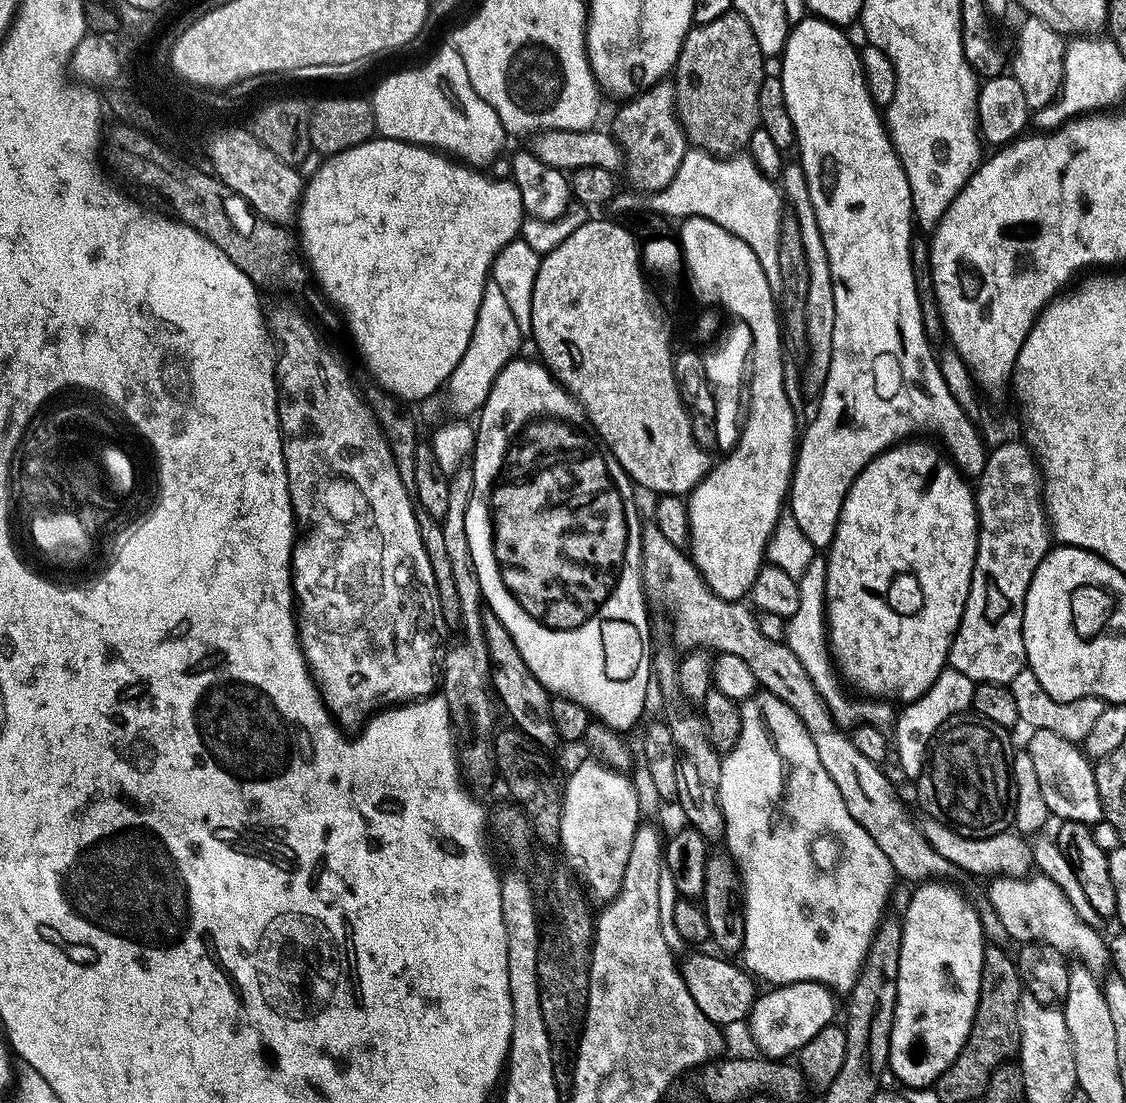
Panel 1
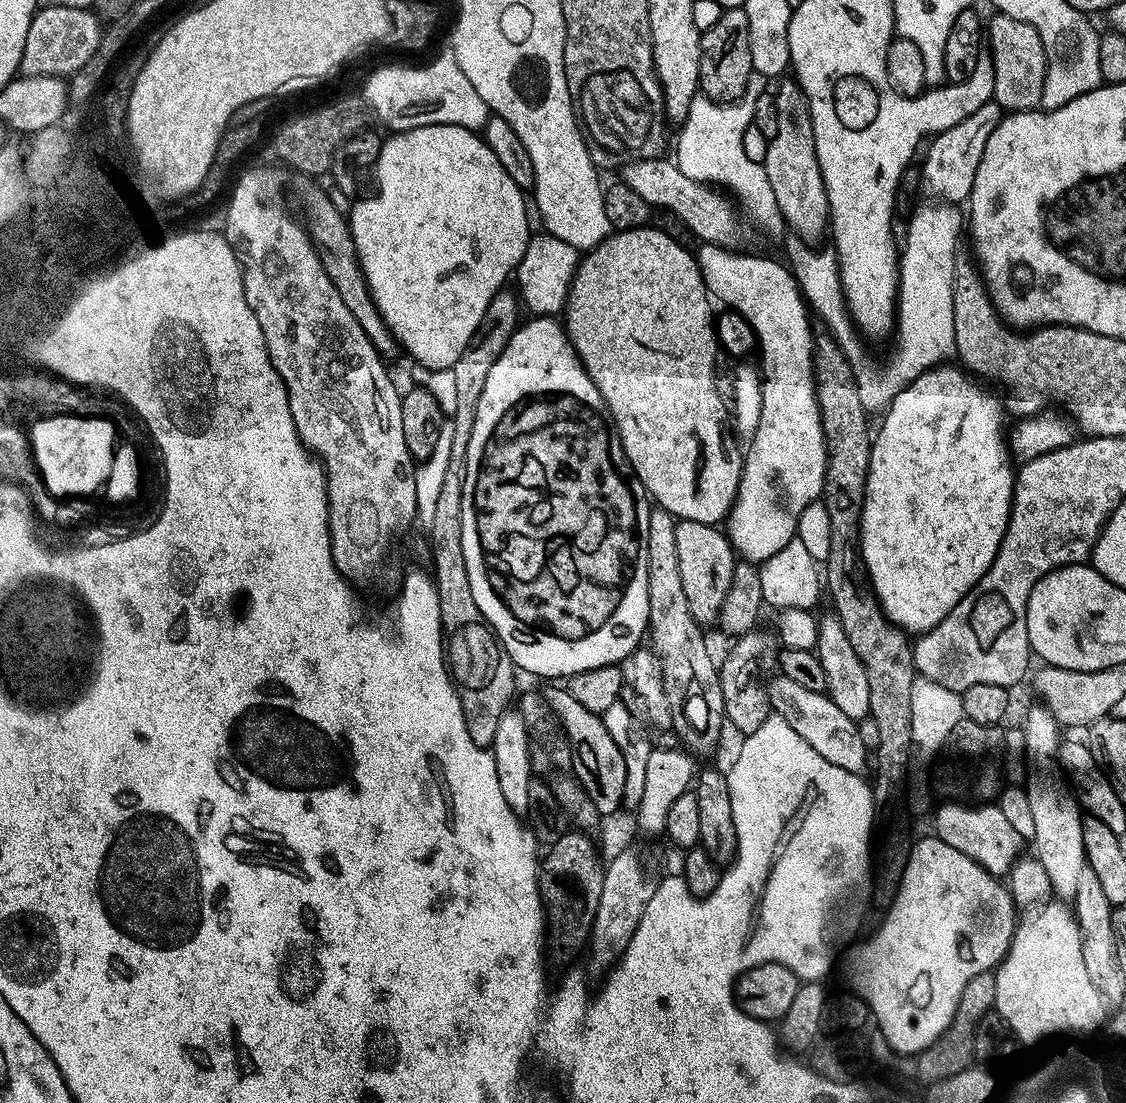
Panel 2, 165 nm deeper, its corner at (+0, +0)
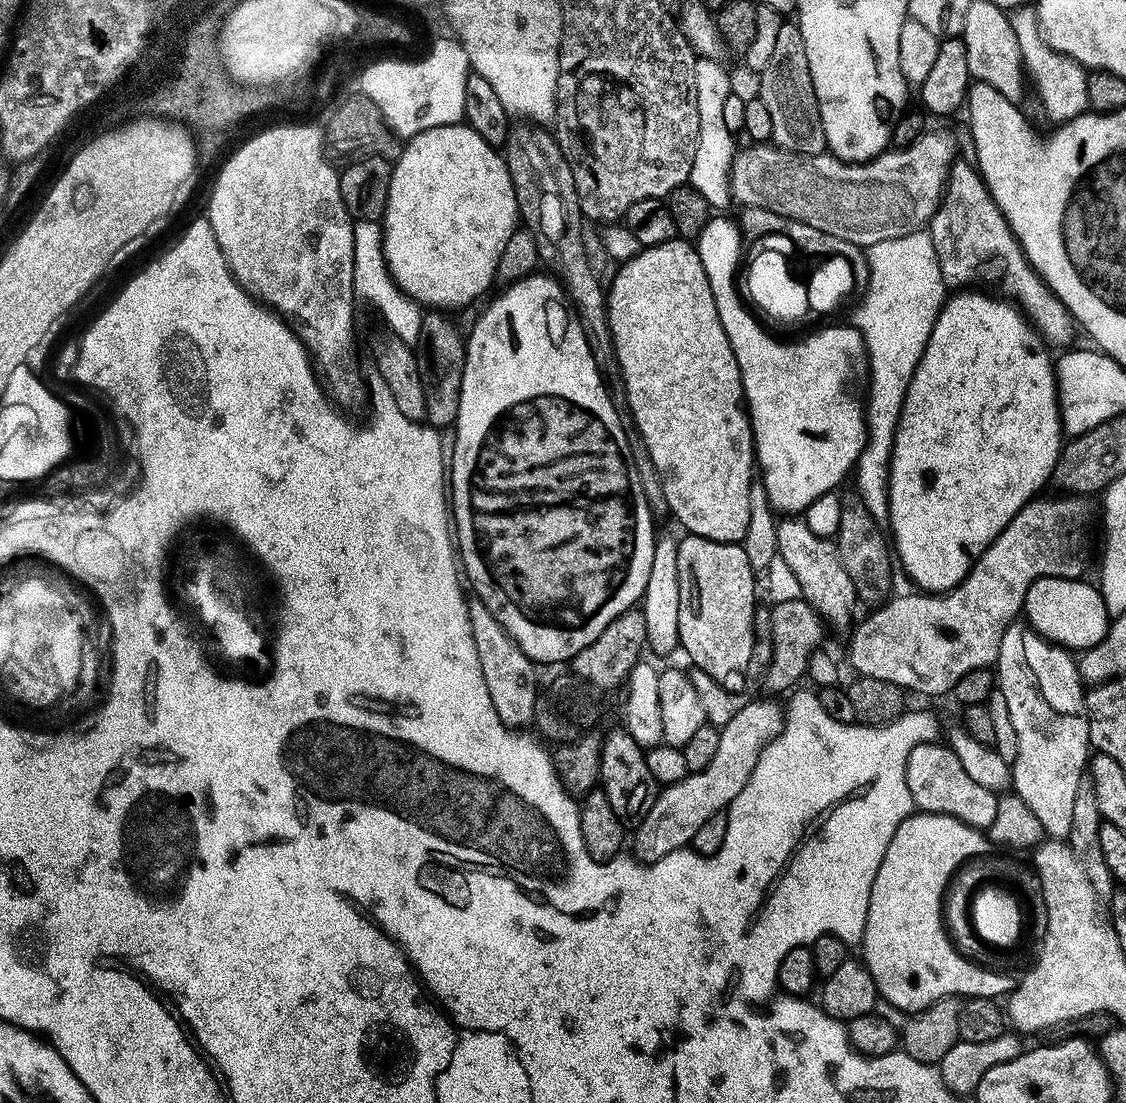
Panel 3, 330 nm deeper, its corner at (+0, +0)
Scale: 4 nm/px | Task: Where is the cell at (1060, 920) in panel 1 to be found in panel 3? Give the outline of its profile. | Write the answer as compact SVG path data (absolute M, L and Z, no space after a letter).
M943 743L918 745L910 752L910 758L906 762L906 786L912 795L913 805L920 812L953 816L963 824L981 830L987 830L990 822L994 822L997 793L986 790L986 786L978 786L978 782L974 782L974 778L962 770L962 762L958 762L951 748Z

